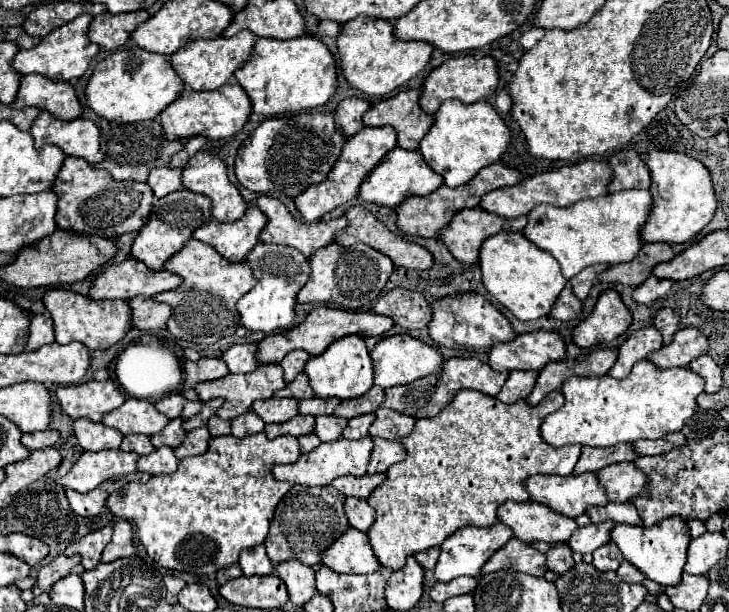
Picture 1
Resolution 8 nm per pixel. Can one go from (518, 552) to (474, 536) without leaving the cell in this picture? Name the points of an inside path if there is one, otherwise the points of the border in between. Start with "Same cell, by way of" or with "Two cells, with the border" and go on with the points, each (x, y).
Two cells, with the border (480, 576), (481, 569), (485, 566), (485, 563), (488, 563), (488, 560), (498, 550), (501, 550), (501, 547), (504, 547), (513, 539), (514, 536)

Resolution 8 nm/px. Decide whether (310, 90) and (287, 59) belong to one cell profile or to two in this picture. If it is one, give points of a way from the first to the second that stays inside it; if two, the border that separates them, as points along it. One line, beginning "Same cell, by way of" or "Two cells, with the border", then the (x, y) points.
Same cell, by way of (292, 79)

